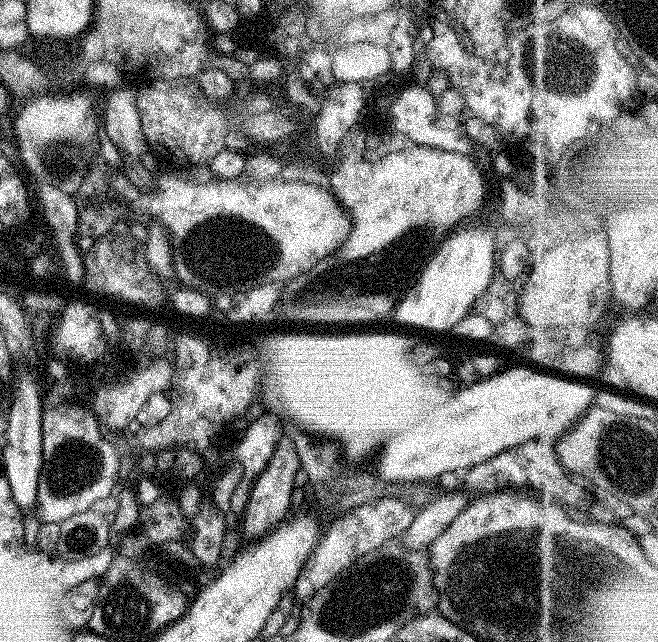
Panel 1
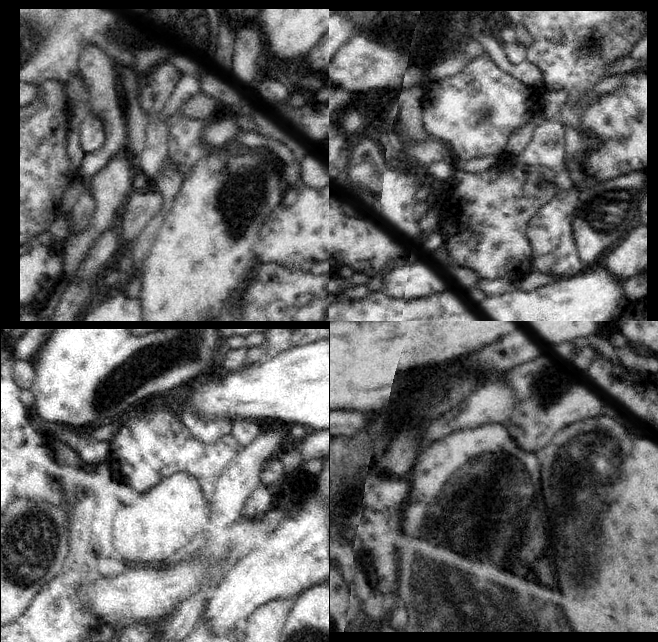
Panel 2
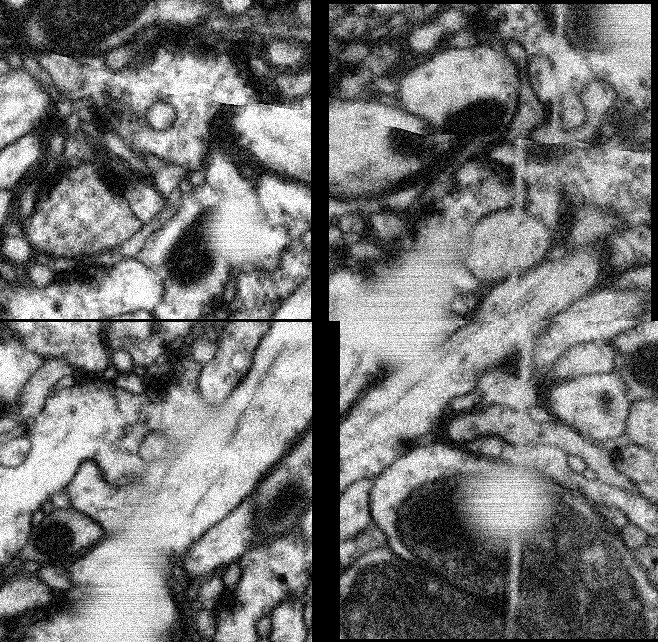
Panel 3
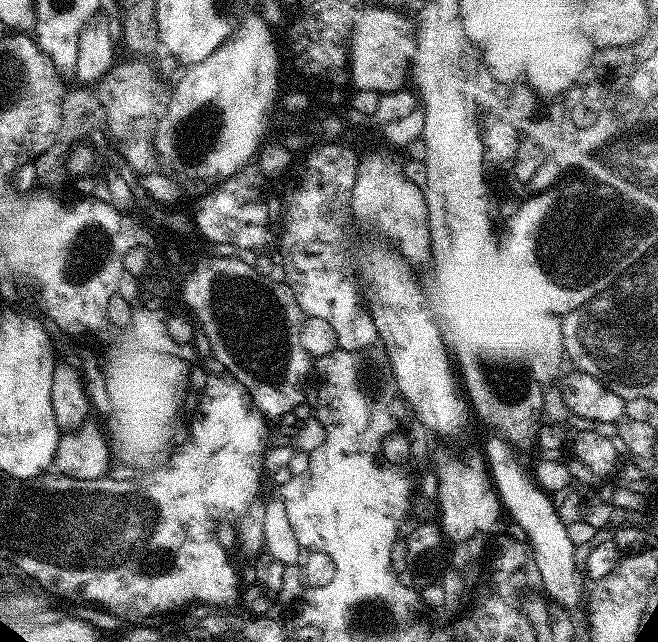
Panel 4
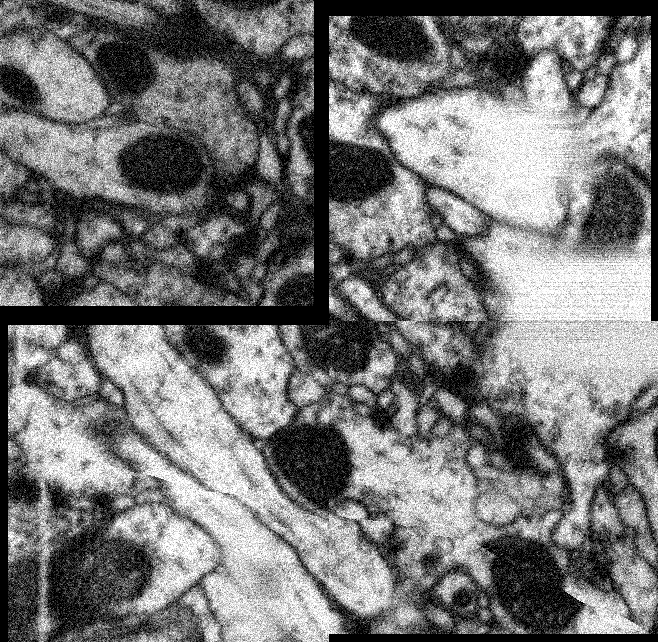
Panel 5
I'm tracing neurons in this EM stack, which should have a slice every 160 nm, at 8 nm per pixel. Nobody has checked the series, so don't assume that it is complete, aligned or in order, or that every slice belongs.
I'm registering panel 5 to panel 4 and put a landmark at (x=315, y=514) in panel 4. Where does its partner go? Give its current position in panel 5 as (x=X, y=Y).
(x=451, y=476)

